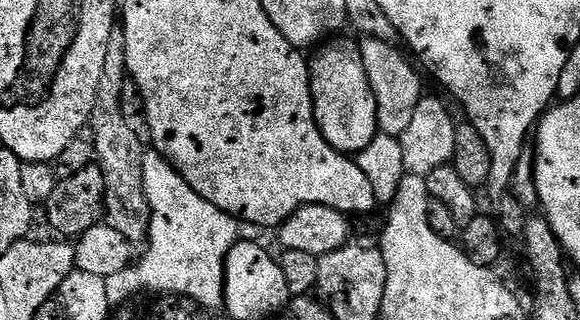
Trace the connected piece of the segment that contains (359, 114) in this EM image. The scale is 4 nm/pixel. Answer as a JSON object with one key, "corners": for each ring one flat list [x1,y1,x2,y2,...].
{"corners":[[333,37,316,48,314,59,308,60,309,84,313,98,313,116,325,140,350,157,367,149,379,134,377,130,377,106,375,93,371,93,371,81,367,81,367,69,363,69,363,53,356,38]]}

